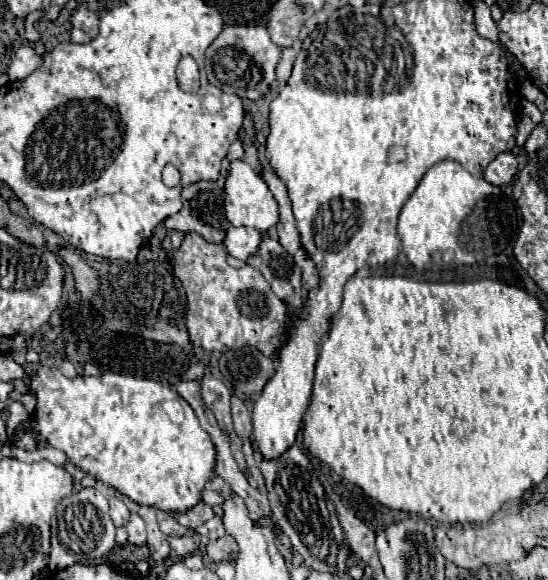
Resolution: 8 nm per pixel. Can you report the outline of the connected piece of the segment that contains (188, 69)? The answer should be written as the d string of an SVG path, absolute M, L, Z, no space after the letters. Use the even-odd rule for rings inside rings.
M184 56L184 60L178 62L176 68L176 76L178 76L178 84L184 92L196 92L198 90L198 66L190 56Z

